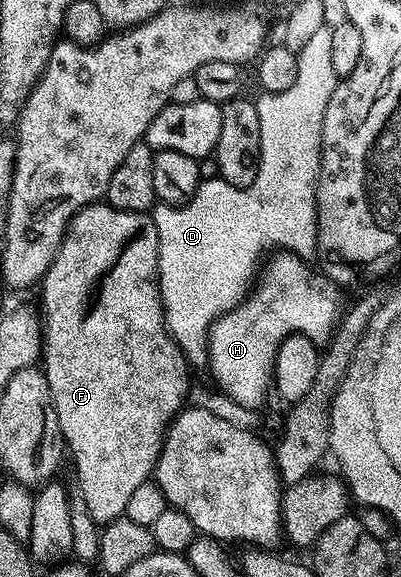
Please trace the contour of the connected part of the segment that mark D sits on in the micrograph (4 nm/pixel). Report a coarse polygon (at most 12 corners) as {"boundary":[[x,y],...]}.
{"boundary":[[321,27],[255,100],[253,186],[156,203],[163,321],[188,361],[266,248],[316,251],[337,83]]}

